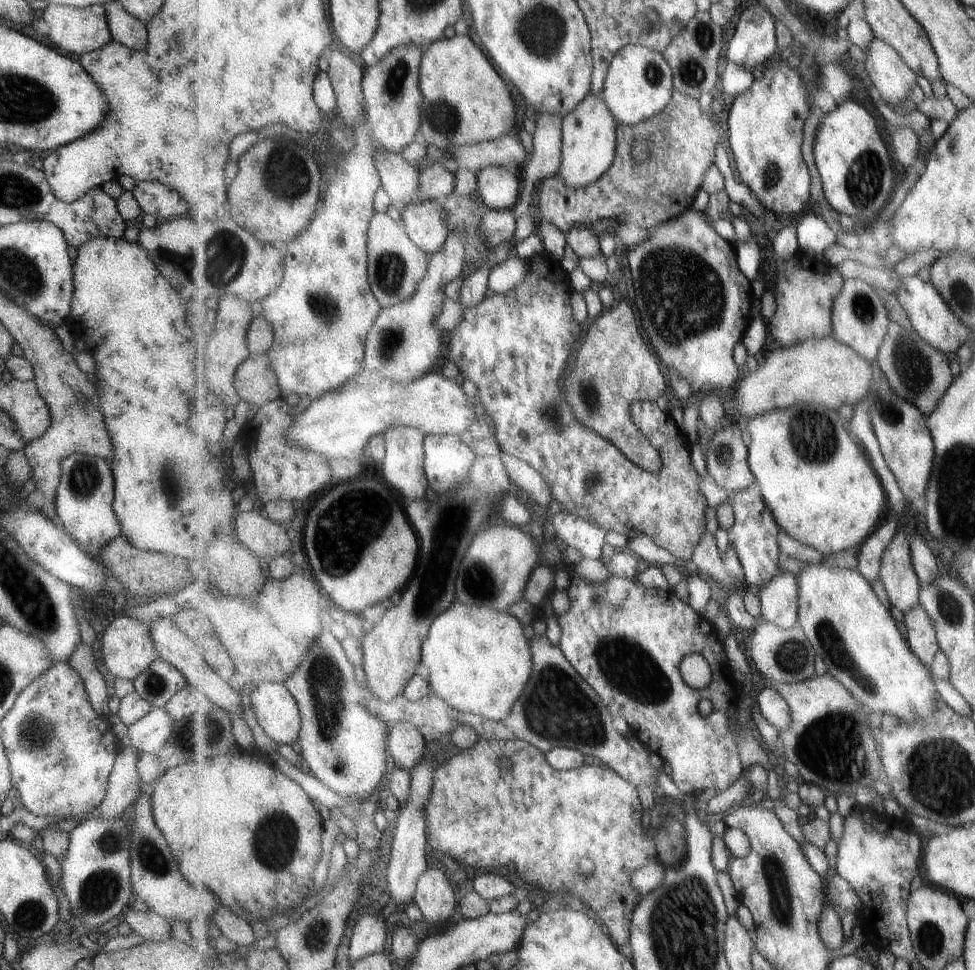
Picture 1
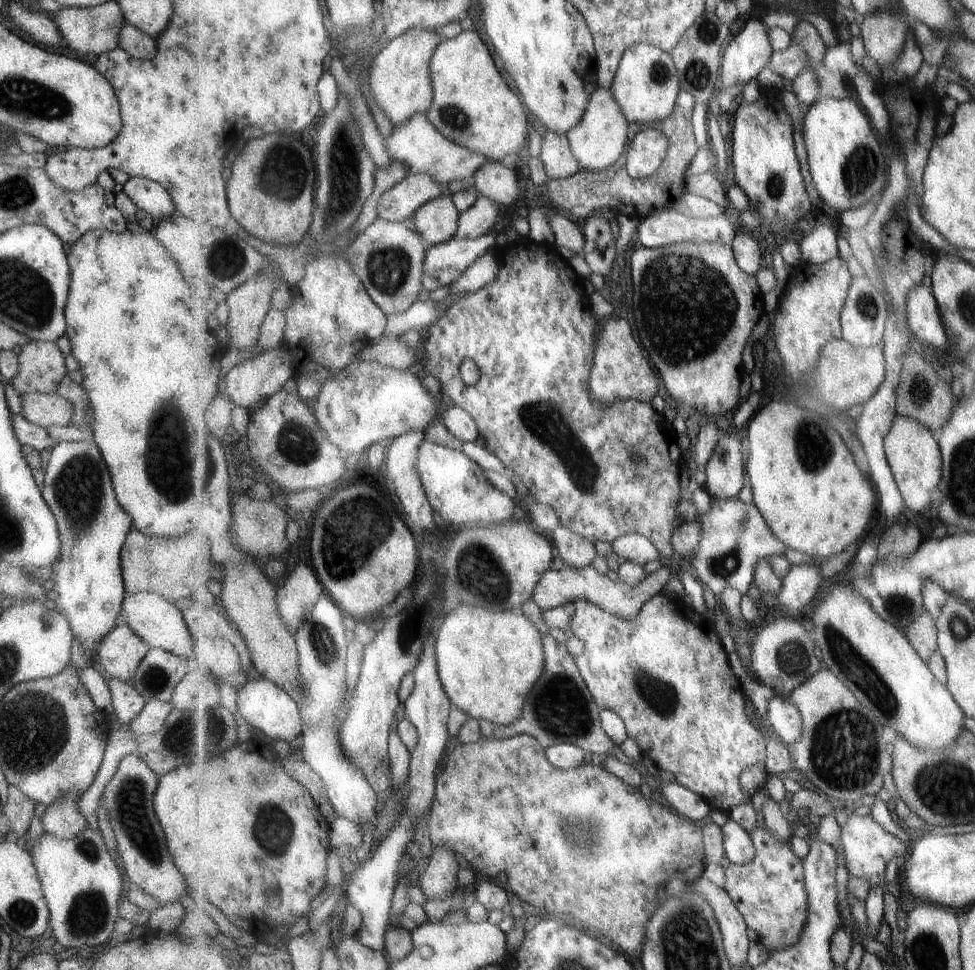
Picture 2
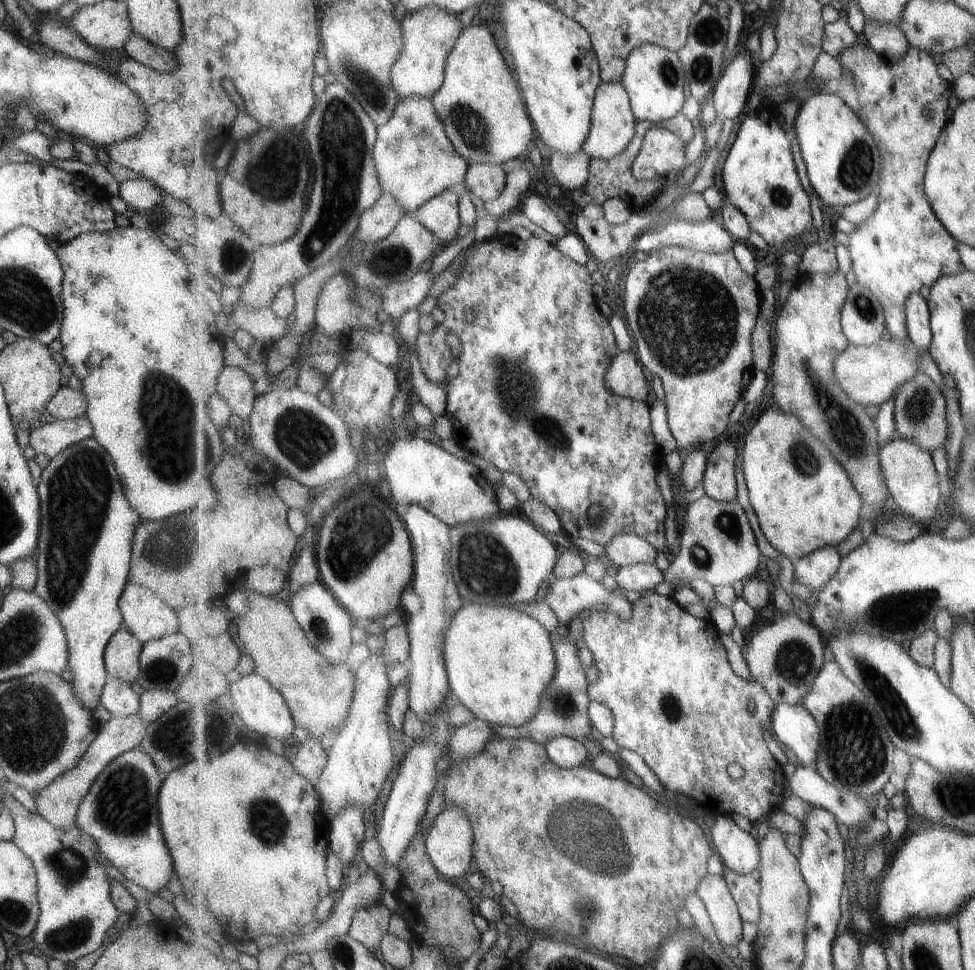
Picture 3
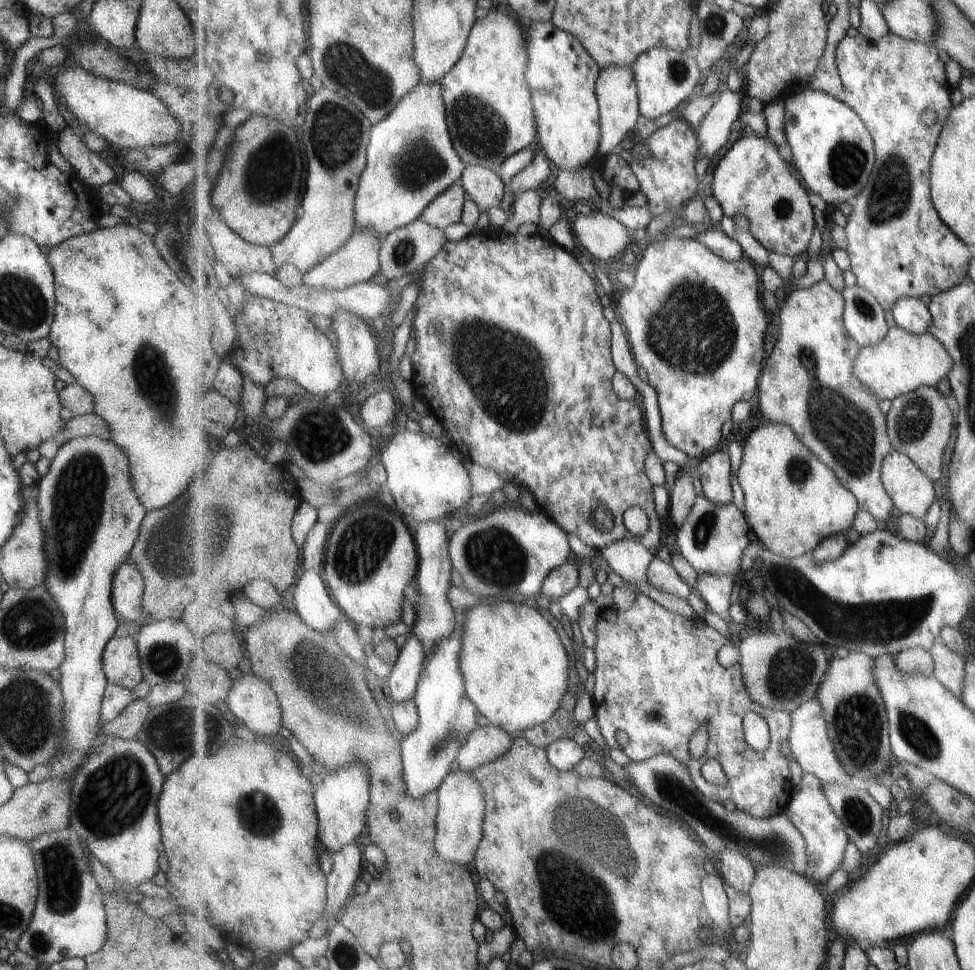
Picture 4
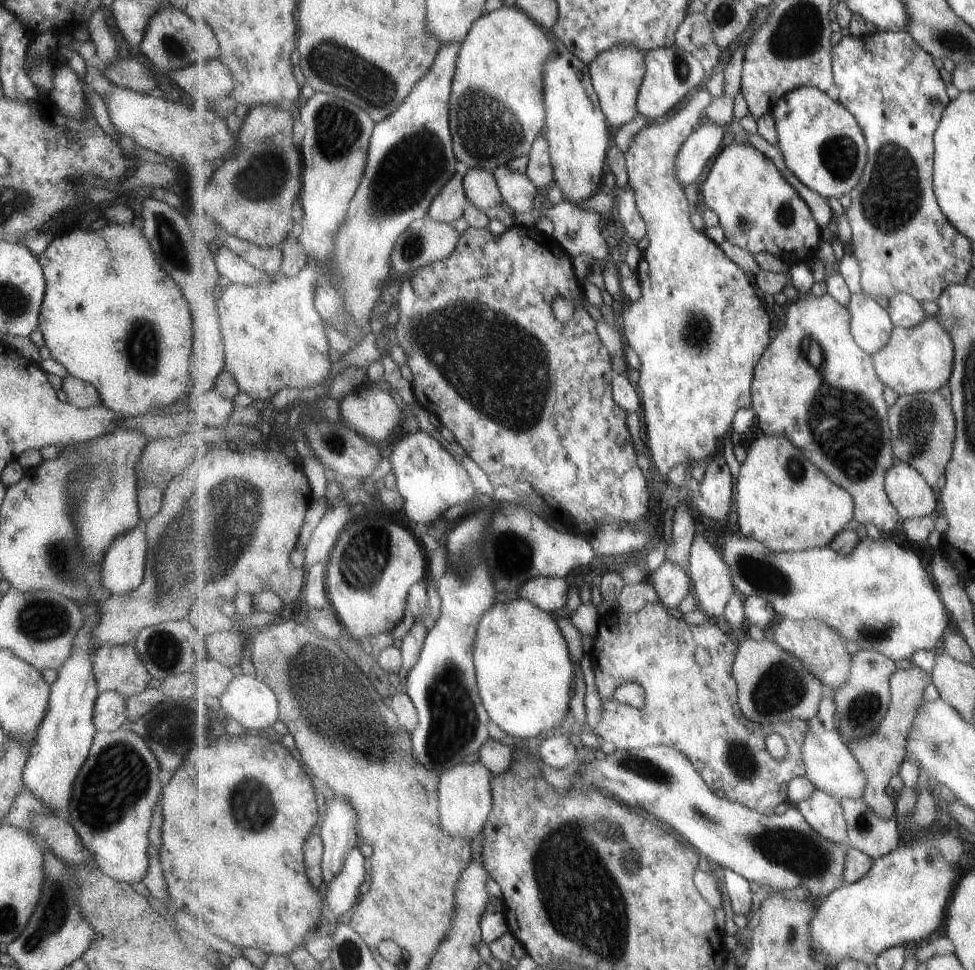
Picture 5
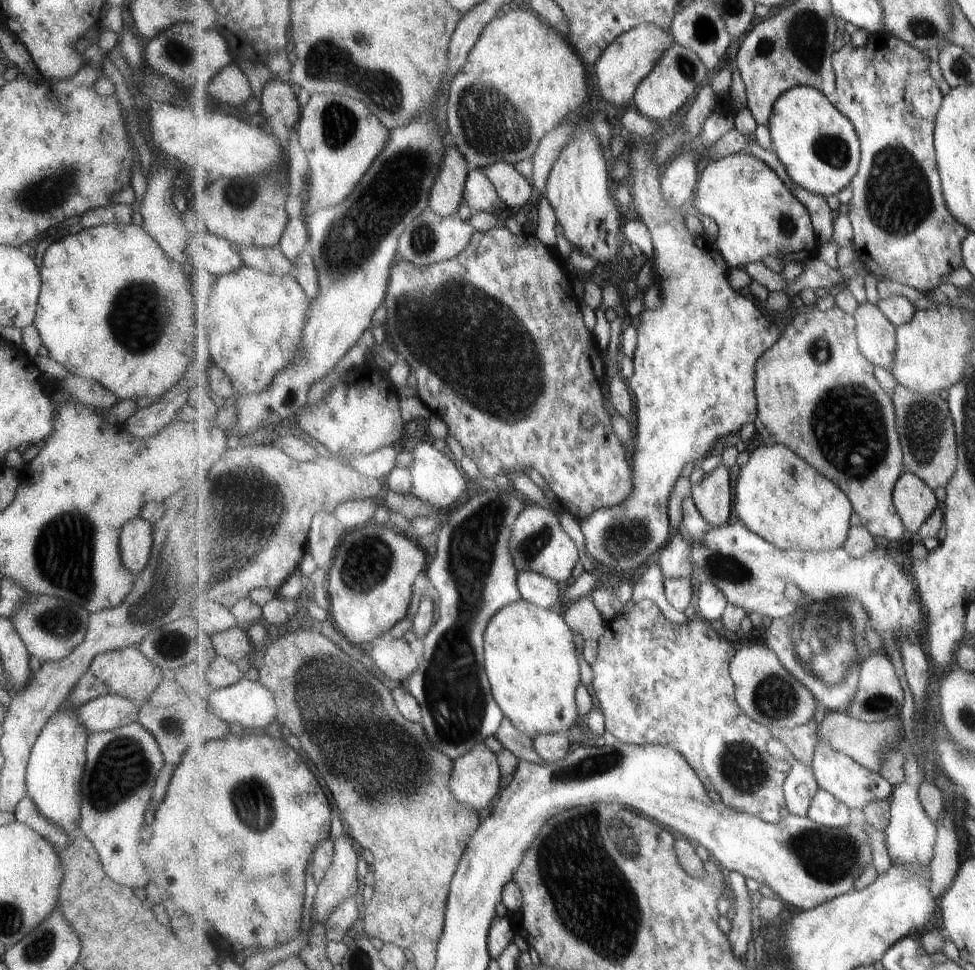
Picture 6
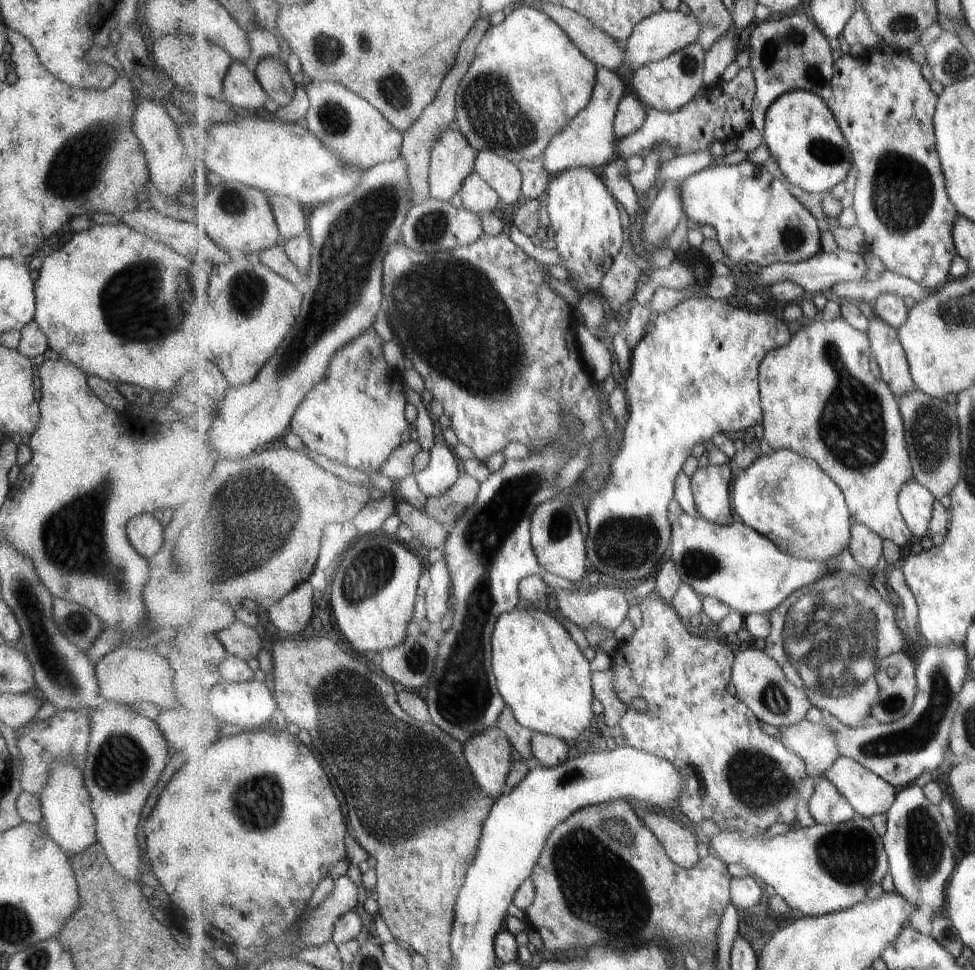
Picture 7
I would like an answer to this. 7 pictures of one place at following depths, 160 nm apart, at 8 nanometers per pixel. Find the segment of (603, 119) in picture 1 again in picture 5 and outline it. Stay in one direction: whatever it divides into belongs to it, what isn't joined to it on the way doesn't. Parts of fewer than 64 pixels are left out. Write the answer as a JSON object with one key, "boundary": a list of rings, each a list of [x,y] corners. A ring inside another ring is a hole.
{"boundary":[[[620,44],[601,53],[590,64],[590,76],[597,94],[601,97],[601,104],[605,116],[613,131],[618,130],[631,122],[638,114],[638,98],[640,88],[644,84],[644,76],[648,72],[646,57],[647,52],[635,45]]]}

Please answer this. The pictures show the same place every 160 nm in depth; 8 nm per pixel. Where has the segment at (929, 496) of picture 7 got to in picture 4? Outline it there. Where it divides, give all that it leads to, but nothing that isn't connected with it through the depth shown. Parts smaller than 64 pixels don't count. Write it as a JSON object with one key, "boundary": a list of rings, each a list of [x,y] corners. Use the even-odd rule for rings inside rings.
{"boundary":[[[895,450],[889,453],[882,466],[882,479],[897,511],[925,520],[935,502],[935,488],[909,455]]]}

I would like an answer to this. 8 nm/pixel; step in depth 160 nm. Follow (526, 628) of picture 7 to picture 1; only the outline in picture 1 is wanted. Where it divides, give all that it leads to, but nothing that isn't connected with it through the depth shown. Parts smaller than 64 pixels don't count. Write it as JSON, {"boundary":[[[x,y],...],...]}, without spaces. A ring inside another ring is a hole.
{"boundary":[[[455,602],[451,608],[437,617],[423,646],[421,664],[427,669],[428,681],[433,692],[458,711],[481,715],[497,722],[505,720],[524,693],[534,669],[532,643],[525,638],[523,628],[521,622],[507,611]]]}

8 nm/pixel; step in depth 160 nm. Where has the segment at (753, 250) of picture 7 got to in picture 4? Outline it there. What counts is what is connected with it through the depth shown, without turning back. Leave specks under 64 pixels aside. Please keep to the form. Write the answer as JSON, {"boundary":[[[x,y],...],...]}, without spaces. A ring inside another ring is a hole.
{"boundary":[[[754,135],[736,141],[718,162],[712,178],[712,196],[721,204],[725,217],[745,216],[750,232],[769,252],[791,256],[794,260],[807,252],[815,228],[809,190],[770,138]]]}

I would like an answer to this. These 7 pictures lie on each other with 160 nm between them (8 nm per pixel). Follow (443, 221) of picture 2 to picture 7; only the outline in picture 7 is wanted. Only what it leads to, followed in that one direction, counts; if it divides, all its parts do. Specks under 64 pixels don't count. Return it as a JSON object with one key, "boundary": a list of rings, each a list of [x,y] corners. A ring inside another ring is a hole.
{"boundary":[[[459,126],[441,131],[430,156],[430,190],[433,197],[450,201],[476,168],[476,150]]]}

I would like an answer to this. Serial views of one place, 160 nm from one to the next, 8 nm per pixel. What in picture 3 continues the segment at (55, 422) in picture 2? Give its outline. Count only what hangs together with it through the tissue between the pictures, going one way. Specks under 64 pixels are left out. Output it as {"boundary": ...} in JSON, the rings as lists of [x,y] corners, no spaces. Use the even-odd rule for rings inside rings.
{"boundary":[[[60,386],[59,390],[46,402],[44,409],[49,416],[60,421],[68,421],[85,416],[86,398],[81,391]]]}

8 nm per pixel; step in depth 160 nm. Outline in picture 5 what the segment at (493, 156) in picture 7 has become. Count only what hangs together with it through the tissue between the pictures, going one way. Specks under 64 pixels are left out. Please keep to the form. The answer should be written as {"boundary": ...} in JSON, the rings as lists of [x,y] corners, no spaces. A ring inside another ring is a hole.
{"boundary":[[[508,165],[497,168],[493,174],[502,191],[504,202],[515,214],[533,216],[537,187],[531,179],[525,173],[513,172]]]}

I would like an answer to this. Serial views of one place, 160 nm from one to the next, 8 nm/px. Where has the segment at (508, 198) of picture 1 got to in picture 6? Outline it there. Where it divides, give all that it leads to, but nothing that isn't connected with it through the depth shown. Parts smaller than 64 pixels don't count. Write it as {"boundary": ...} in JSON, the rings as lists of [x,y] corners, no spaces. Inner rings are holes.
{"boundary":[[[472,168],[468,174],[464,200],[473,211],[492,213],[504,206],[495,185],[489,180],[484,169]]]}

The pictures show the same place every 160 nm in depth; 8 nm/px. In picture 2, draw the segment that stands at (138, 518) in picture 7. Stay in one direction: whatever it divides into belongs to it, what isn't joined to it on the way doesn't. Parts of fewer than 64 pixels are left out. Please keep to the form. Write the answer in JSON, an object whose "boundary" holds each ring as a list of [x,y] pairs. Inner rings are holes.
{"boundary":[[[139,591],[125,595],[120,608],[127,616],[126,624],[149,648],[160,648],[189,660],[194,638],[190,636],[185,626],[181,614],[182,605],[167,602],[161,595],[149,591]]]}

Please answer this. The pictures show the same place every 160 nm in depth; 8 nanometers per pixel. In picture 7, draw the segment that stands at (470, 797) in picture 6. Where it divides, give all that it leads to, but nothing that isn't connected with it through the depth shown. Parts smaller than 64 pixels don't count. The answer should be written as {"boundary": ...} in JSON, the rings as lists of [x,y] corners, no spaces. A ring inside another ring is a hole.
{"boundary":[[[498,726],[473,736],[465,744],[465,754],[474,777],[485,792],[502,797],[508,776],[512,772],[514,746],[510,738]]]}

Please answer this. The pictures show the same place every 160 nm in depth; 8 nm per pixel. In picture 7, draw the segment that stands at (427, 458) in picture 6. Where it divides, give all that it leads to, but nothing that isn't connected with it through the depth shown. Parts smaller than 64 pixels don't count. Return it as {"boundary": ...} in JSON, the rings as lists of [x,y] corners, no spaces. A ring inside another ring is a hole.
{"boundary":[[[437,443],[430,454],[428,466],[415,472],[415,475],[423,494],[428,498],[437,498],[447,493],[460,480],[461,461],[446,443]]]}

